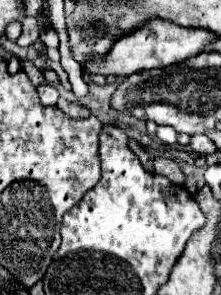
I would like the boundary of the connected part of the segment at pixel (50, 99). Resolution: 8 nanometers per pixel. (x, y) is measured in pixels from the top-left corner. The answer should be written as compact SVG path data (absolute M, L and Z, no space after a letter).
M42 85L42 87L38 87L38 95L40 95L40 101L44 105L56 105L56 101L60 97L60 93L58 93L58 89L54 85Z

